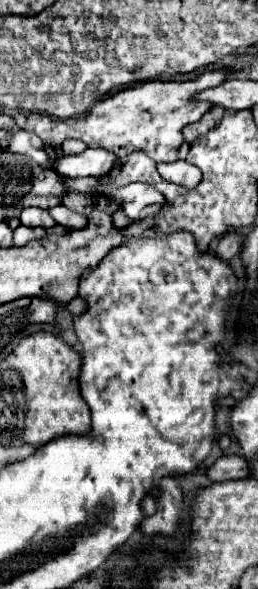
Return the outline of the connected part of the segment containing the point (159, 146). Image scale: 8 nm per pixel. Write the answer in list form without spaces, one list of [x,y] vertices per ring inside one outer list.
[[[229,68],[206,70],[193,80],[185,82],[155,80],[135,88],[125,88],[109,96],[107,100],[97,102],[91,112],[87,112],[87,116],[81,116],[73,122],[51,120],[43,114],[29,114],[25,130],[35,132],[43,140],[43,144],[51,148],[59,148],[65,138],[77,138],[91,148],[105,148],[117,158],[125,158],[133,150],[141,148],[147,150],[147,154],[155,158],[155,162],[175,162],[179,160],[179,146],[183,144],[183,128],[199,120],[211,108],[211,104],[199,104],[199,100],[195,100],[195,94],[209,86],[223,84],[229,74]]]

